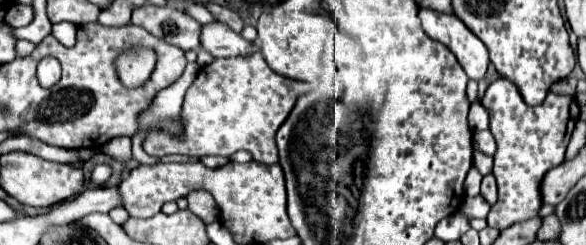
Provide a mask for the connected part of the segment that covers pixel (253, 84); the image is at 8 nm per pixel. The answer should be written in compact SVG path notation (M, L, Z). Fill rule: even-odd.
M261 53L237 59L215 59L197 73L195 81L185 93L181 111L185 135L181 139L173 139L163 131L153 131L143 139L143 149L155 157L171 153L191 157L231 157L235 151L243 149L253 155L253 161L273 165L279 159L275 149L275 133L291 113L297 97L309 89L309 83L275 75Z

